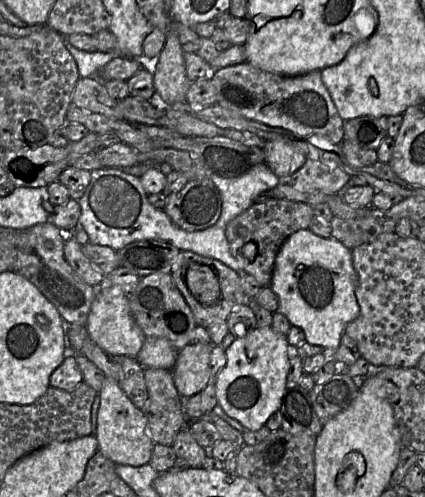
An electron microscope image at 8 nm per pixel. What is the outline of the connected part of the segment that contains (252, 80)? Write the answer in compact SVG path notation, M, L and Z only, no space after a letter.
M246 61L213 70L211 80L216 90L216 103L245 119L281 128L297 139L319 135L339 145L344 140L344 120L338 114L319 70L285 76L263 71Z

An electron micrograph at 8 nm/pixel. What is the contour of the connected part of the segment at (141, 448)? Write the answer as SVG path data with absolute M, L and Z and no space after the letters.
M105 378L98 392L99 408L97 425L93 435L99 444L99 451L115 464L142 466L149 464L154 442L148 431L147 417L127 397L117 380Z

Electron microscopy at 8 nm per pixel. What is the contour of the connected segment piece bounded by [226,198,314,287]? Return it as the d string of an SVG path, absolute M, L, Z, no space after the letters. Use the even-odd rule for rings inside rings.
M270 198L253 203L246 211L231 220L226 227L226 237L232 254L242 264L242 271L252 275L263 287L269 287L275 267L275 259L285 240L301 229L308 229L314 217L313 207L288 199ZM248 242L257 245L257 255L253 260L246 258L242 248Z

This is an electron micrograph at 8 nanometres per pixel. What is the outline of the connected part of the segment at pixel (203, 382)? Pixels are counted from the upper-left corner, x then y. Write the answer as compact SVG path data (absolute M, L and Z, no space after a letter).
M190 343L178 352L172 374L183 398L201 393L212 381L210 356L213 347L212 343Z

